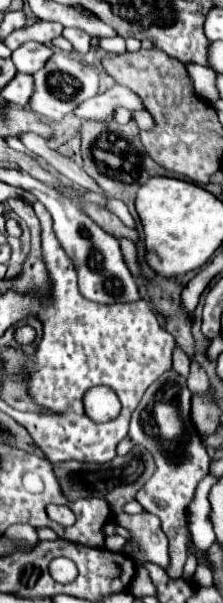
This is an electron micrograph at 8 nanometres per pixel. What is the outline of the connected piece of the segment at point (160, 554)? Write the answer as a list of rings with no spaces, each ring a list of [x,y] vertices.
[[[141,512],[141,514],[119,514],[117,524],[127,528],[131,532],[131,542],[135,542],[135,550],[129,552],[127,556],[133,558],[133,562],[139,564],[159,564],[167,566],[169,564],[169,554],[167,554],[167,538],[161,530],[159,518]]]

